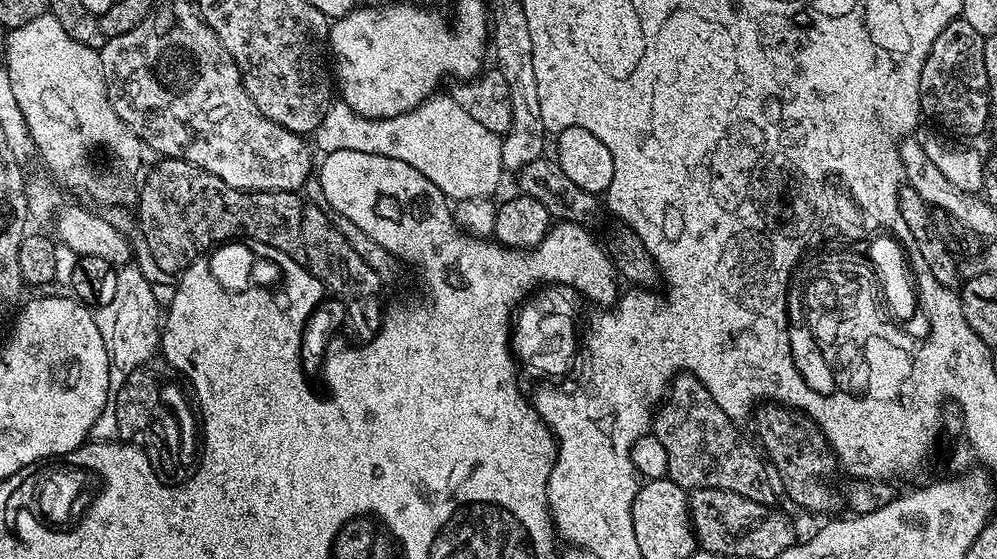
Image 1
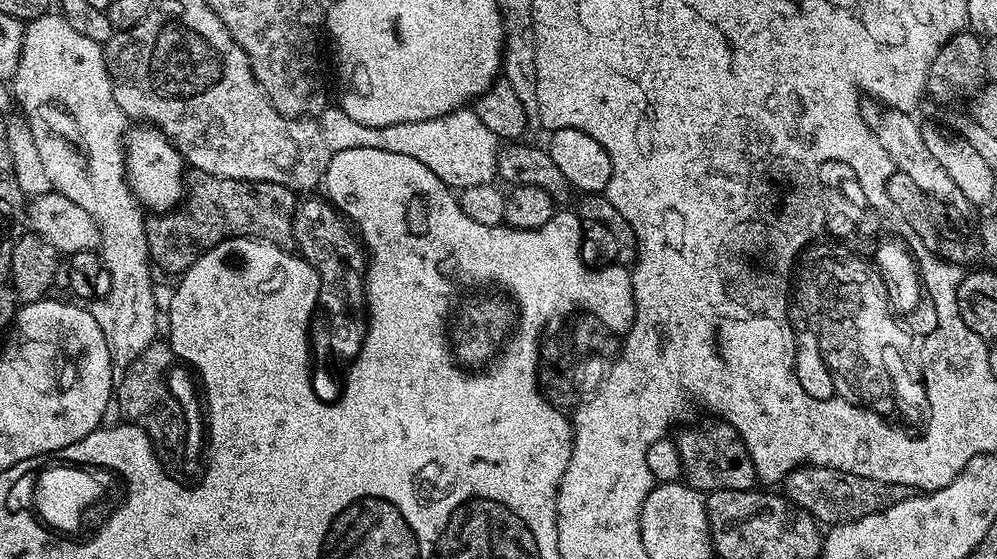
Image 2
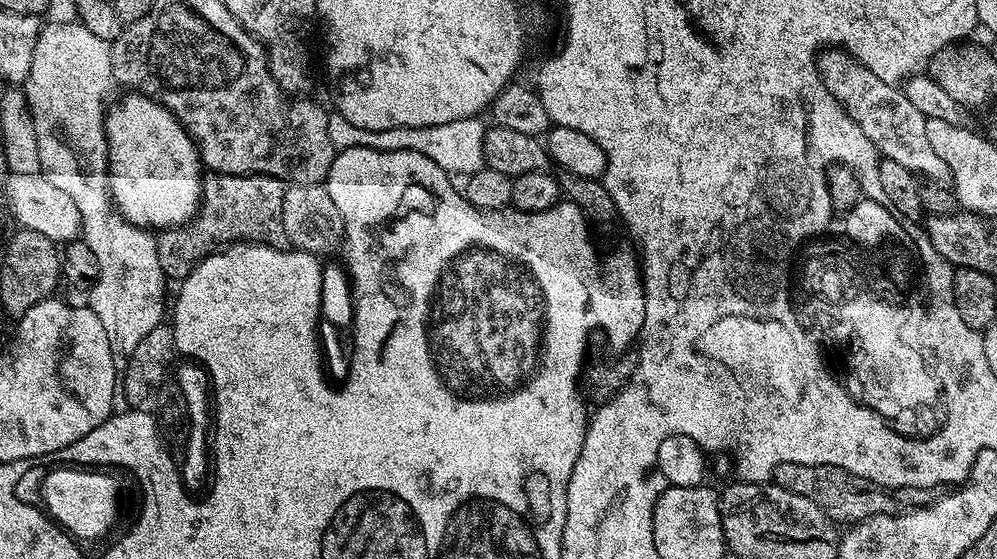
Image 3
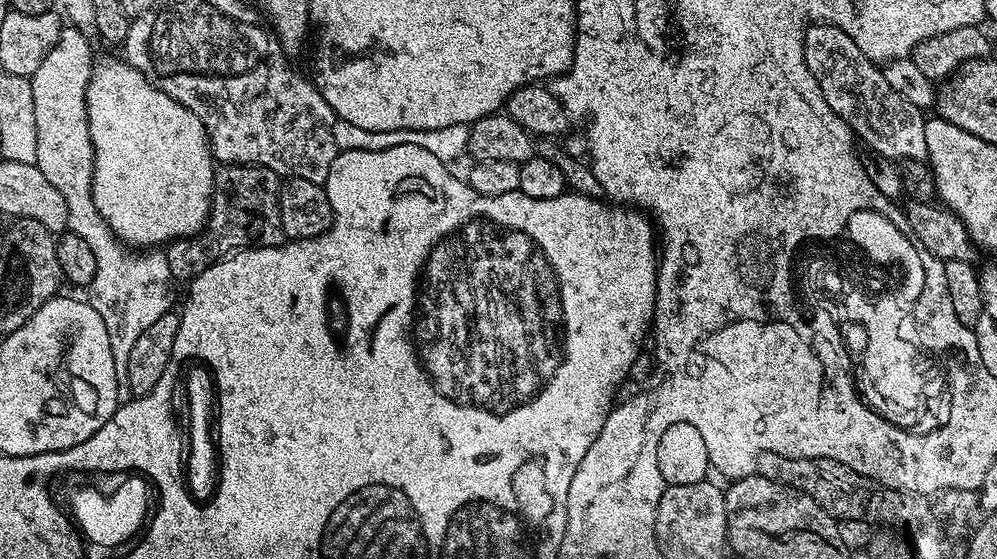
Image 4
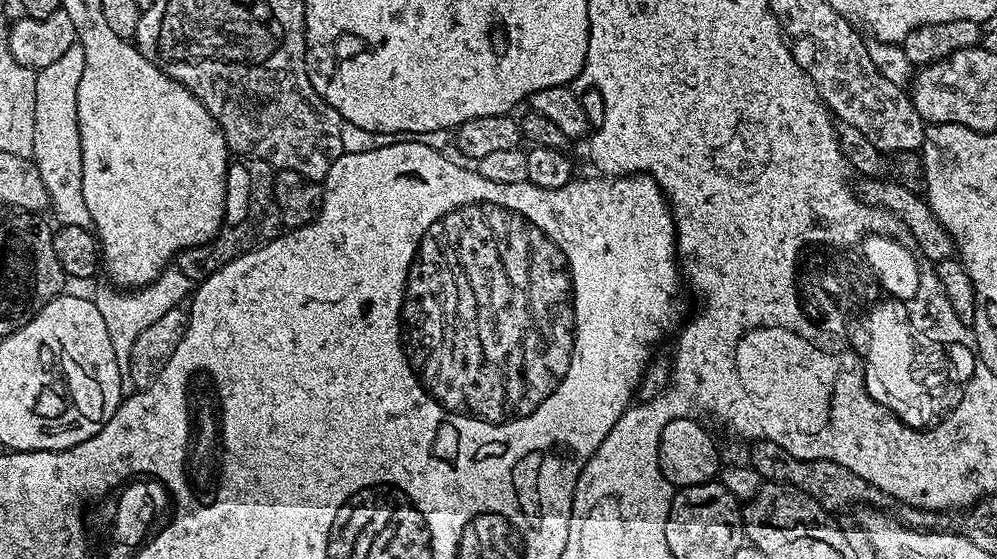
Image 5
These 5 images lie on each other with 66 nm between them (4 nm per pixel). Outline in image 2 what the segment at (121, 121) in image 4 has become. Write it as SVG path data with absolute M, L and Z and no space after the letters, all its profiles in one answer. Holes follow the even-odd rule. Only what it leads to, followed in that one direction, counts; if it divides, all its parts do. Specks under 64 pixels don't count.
M132 126L127 129L124 138L124 171L136 199L153 213L175 208L186 191L186 161L158 128Z

